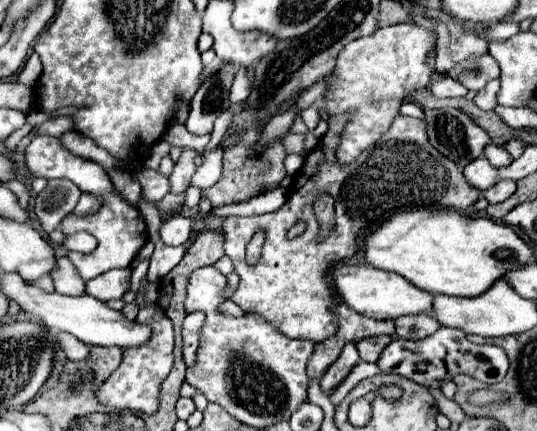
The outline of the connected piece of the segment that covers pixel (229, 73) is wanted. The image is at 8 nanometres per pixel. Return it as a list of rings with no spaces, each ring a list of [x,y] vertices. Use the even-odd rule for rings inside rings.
[[[228,62],[220,64],[220,72],[206,80],[190,102],[190,116],[186,120],[186,128],[192,134],[212,134],[214,120],[228,110],[230,102],[230,84],[234,78],[234,66]]]

